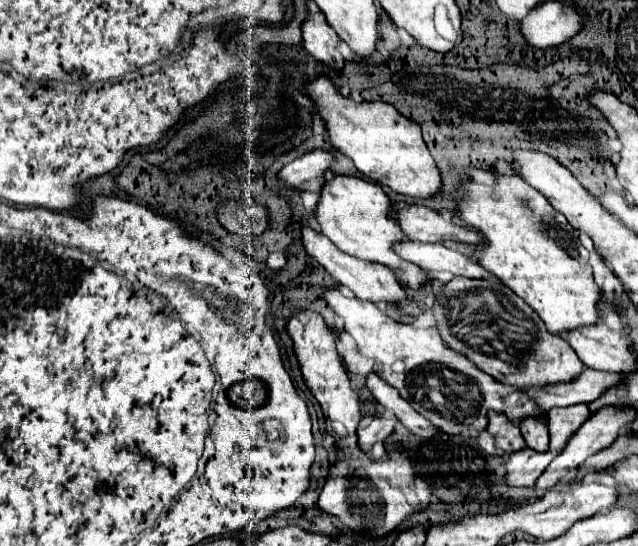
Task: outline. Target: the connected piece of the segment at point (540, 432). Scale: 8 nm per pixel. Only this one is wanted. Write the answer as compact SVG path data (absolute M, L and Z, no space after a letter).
M526 419L520 423L520 429L522 429L522 435L526 439L526 445L534 451L546 451L548 447L548 425L540 419Z

